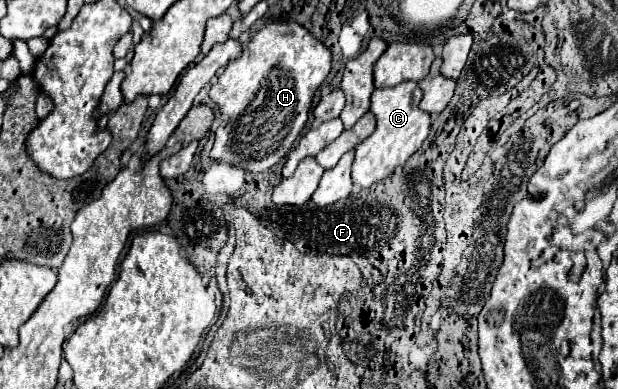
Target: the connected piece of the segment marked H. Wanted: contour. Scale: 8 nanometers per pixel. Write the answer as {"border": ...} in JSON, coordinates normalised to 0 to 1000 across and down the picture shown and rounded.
{"border":[[[440,54],[411,85],[411,95],[392,121],[388,147],[372,157],[353,208],[340,224],[340,254],[356,275],[356,326],[346,337],[350,357],[340,388],[343,409],[369,424],[388,424],[408,445],[424,445],[447,429],[485,352],[498,311],[505,249],[534,188],[534,157],[534,126],[479,54]]]}

